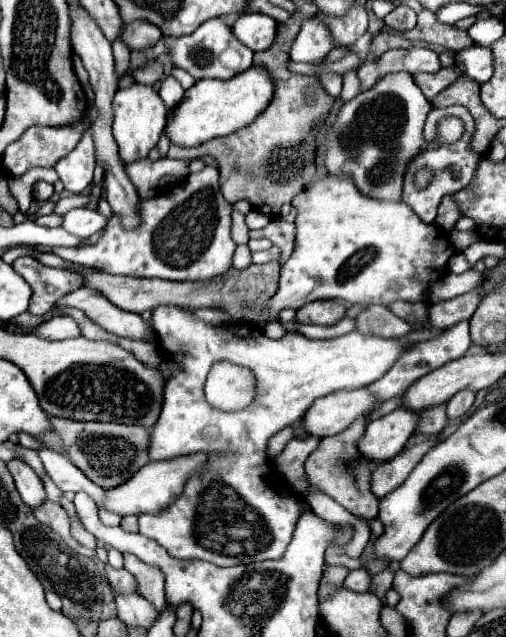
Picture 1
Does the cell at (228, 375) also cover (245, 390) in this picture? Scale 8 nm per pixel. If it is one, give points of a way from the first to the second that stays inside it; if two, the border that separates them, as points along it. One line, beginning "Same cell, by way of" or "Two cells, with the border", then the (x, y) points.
Same cell, by way of (239, 379)

